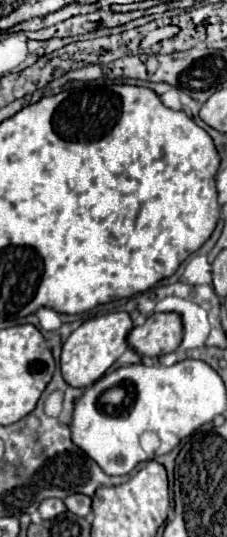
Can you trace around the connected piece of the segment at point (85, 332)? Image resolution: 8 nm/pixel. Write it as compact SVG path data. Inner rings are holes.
M114 312L100 318L86 320L82 326L78 326L68 340L62 344L62 358L60 368L64 380L74 388L86 388L92 386L98 378L104 376L104 372L124 354L128 348L126 334L132 328L132 320L128 312Z

